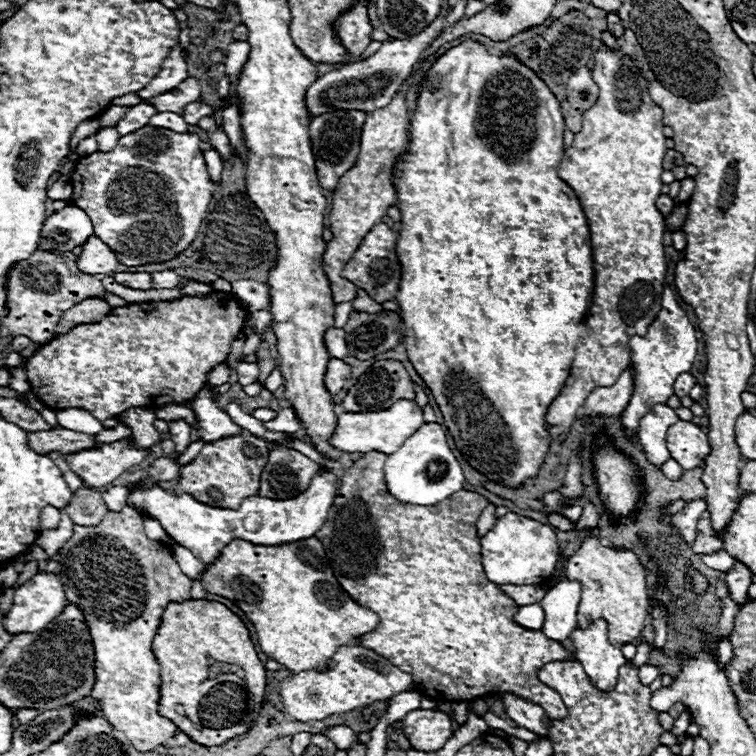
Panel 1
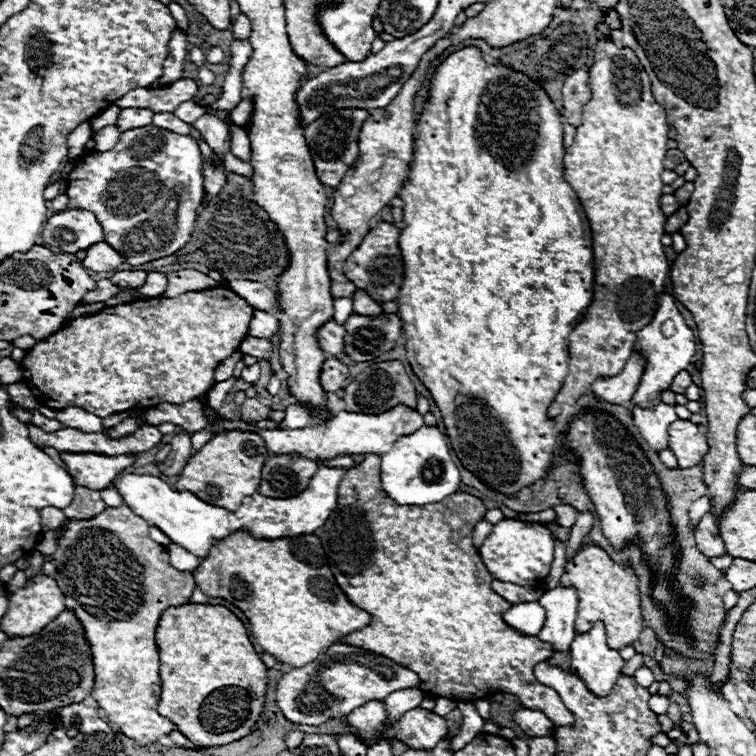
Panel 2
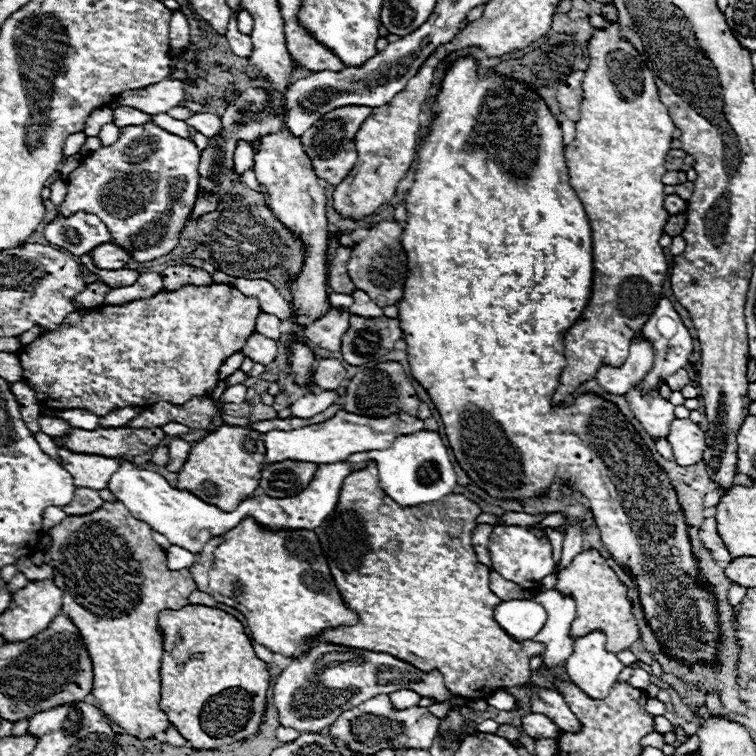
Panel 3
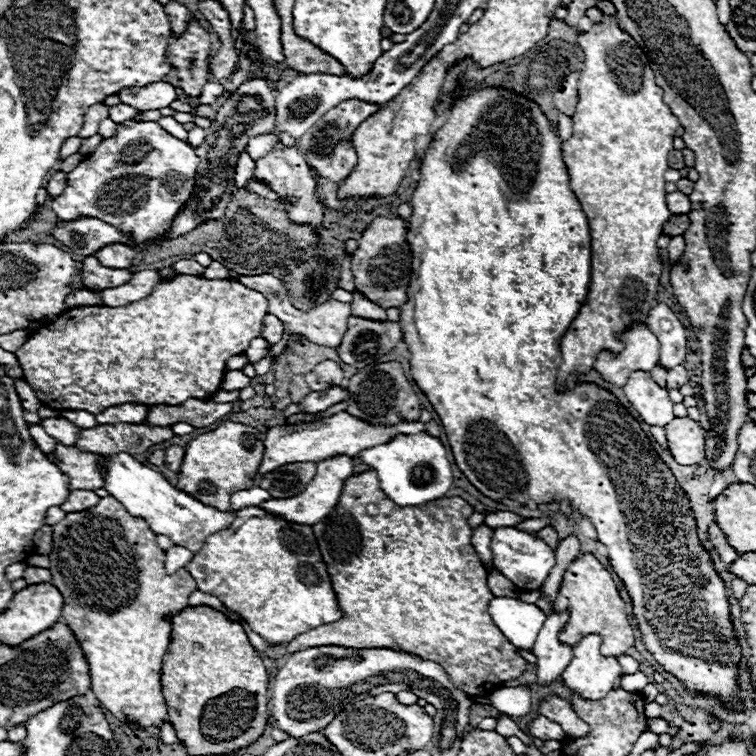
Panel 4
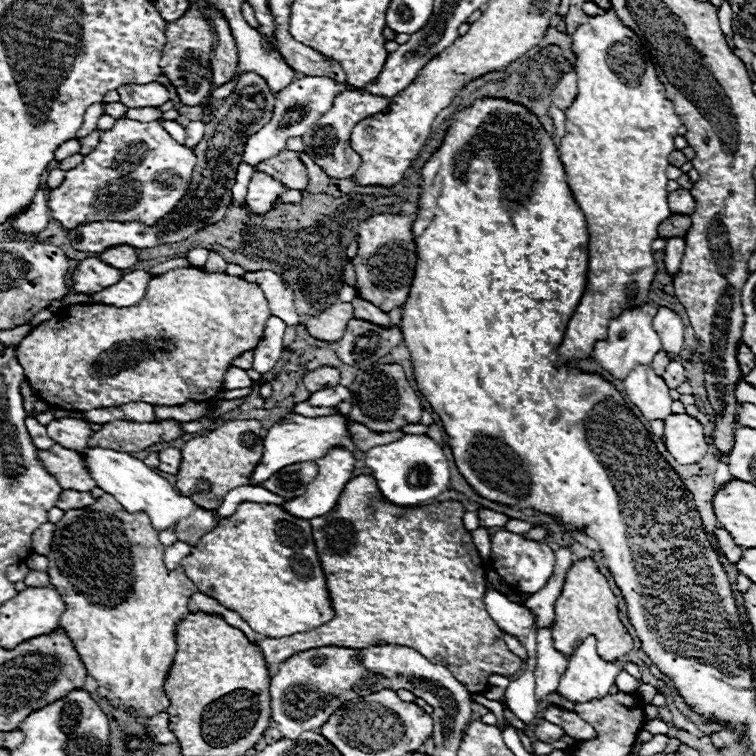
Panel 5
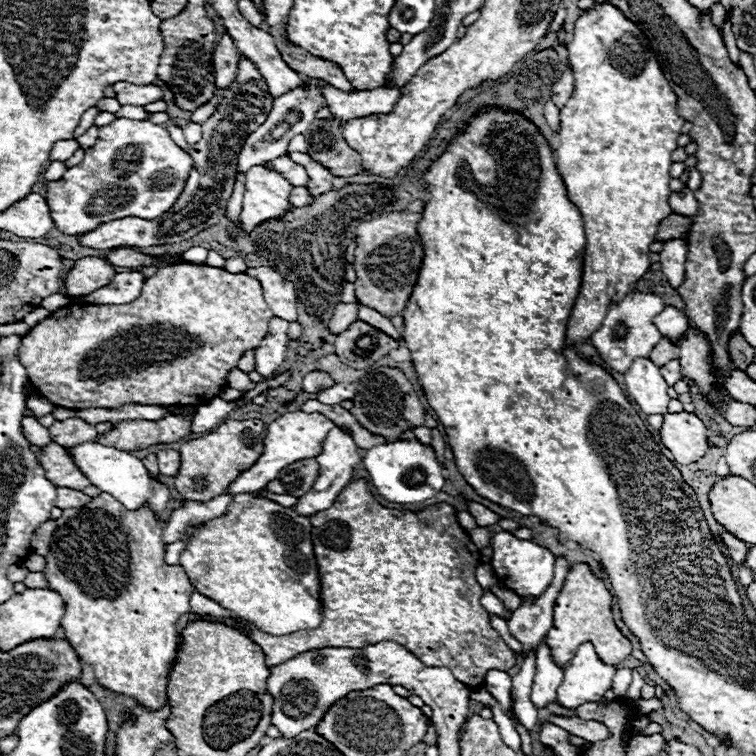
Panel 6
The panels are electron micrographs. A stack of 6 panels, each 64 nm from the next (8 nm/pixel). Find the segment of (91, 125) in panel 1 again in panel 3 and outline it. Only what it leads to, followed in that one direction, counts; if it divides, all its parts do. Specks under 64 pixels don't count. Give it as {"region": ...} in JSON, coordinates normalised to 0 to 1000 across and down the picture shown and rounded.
{"region":[[[101,175],[101,177],[90,180],[87,188],[85,188],[85,206],[106,204],[106,196],[108,196],[111,185],[114,185],[114,177],[111,177],[111,175]]]}

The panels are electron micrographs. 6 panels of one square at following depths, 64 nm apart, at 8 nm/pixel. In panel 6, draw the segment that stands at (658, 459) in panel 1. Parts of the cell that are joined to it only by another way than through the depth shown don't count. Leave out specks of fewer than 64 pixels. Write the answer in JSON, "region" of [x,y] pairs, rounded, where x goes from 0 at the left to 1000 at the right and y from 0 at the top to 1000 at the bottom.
{"region":[[[841,474],[831,495],[825,495],[825,505],[831,524],[847,537],[852,548],[884,548],[884,508],[860,476]]]}

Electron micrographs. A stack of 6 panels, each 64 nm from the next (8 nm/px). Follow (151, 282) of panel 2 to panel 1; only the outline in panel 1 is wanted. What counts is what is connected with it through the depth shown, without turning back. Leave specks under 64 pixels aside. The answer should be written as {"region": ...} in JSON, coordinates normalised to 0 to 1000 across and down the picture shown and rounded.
{"region":[[[220,357],[220,360],[204,360],[201,362],[201,373],[204,373],[204,381],[220,381],[220,384],[228,384],[238,376],[238,362],[233,362],[230,357]]]}

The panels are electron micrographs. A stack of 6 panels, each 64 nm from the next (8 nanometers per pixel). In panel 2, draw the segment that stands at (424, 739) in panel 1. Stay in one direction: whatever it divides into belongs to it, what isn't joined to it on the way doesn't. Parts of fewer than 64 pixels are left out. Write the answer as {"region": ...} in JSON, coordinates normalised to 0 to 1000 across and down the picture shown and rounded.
{"region":[[[548,937],[537,942],[524,958],[511,963],[508,974],[534,979],[550,992],[571,992],[585,976],[593,974],[593,958],[571,939]]]}

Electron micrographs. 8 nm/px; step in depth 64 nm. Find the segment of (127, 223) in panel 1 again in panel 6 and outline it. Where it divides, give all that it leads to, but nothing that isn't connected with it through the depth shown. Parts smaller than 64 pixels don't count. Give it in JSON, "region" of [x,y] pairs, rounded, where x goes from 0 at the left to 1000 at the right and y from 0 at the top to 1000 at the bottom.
{"region":[[[153,156],[148,164],[130,169],[130,185],[122,196],[114,198],[111,212],[90,222],[77,241],[61,243],[61,270],[66,275],[71,299],[93,312],[111,310],[111,304],[124,304],[132,294],[159,291],[169,286],[204,291],[222,280],[235,259],[241,257],[249,230],[257,220],[254,206],[230,190],[225,177],[217,167],[209,167],[198,159],[172,159],[172,156]]]}

